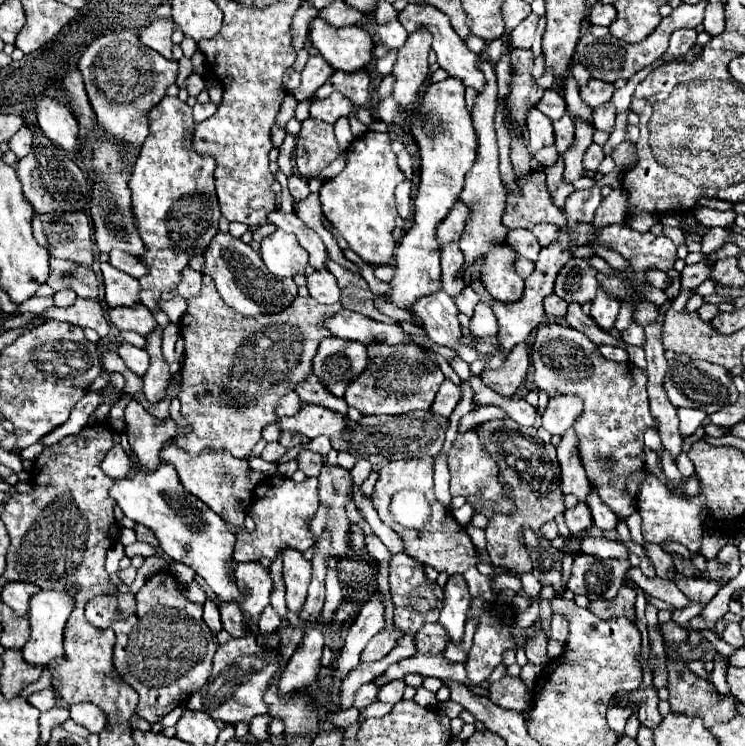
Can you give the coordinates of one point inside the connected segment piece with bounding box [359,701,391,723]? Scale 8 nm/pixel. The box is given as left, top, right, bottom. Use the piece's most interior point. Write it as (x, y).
(377, 709)

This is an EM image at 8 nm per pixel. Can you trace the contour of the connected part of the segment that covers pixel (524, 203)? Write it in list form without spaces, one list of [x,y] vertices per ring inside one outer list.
[[[533,171],[525,177],[525,181],[519,181],[523,195],[507,197],[507,207],[503,213],[503,225],[509,229],[523,227],[533,229],[537,223],[553,223],[557,227],[567,225],[565,213],[557,209],[547,193],[545,187],[545,173]]]

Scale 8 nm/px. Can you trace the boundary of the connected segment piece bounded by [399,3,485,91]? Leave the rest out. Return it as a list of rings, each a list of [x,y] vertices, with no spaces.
[[[409,3],[401,13],[399,13],[399,21],[401,25],[409,31],[409,33],[415,33],[417,29],[427,29],[431,35],[433,35],[433,45],[431,49],[437,53],[437,63],[451,75],[451,77],[459,77],[467,87],[473,87],[475,91],[481,91],[483,89],[483,83],[485,83],[485,77],[483,73],[477,69],[475,61],[479,59],[479,55],[475,55],[473,51],[469,51],[469,47],[465,45],[463,39],[459,39],[459,35],[455,33],[455,29],[451,27],[449,19],[445,13],[439,13],[437,7],[429,5],[429,3],[423,3],[423,5],[415,5],[415,3]]]

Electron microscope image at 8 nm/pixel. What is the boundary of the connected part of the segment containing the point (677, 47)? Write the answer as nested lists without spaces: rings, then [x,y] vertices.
[[[675,29],[671,35],[669,49],[663,55],[664,64],[674,62],[677,55],[685,55],[685,51],[695,45],[695,37],[695,29]]]

